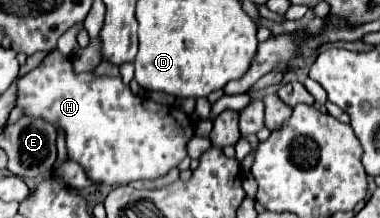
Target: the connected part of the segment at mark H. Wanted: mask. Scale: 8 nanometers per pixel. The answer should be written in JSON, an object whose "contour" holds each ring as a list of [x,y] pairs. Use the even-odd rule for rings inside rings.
{"contour":[[[58,48],[52,50],[52,52],[42,60],[42,64],[40,64],[38,68],[34,68],[32,72],[28,72],[28,74],[24,74],[24,76],[20,76],[20,78],[16,80],[16,108],[20,108],[20,110],[24,112],[24,116],[44,120],[44,122],[52,124],[52,126],[56,128],[56,132],[64,132],[64,136],[66,136],[66,148],[68,148],[70,160],[78,162],[78,164],[86,170],[86,176],[88,176],[92,182],[96,182],[96,184],[104,184],[104,186],[112,186],[112,188],[114,188],[114,186],[120,186],[120,184],[130,184],[130,182],[142,180],[142,178],[150,178],[150,180],[162,178],[162,176],[166,176],[172,168],[176,168],[176,166],[188,156],[188,148],[186,148],[186,146],[188,146],[188,142],[190,142],[188,136],[192,134],[192,120],[190,120],[188,114],[184,114],[182,110],[174,108],[174,106],[166,106],[166,108],[164,108],[162,104],[156,104],[156,102],[144,100],[142,96],[132,94],[130,88],[122,82],[122,76],[110,78],[110,76],[96,76],[96,74],[92,74],[92,72],[80,72],[80,74],[74,72],[72,60],[70,60],[68,56],[64,56],[64,54],[60,54]]]}

